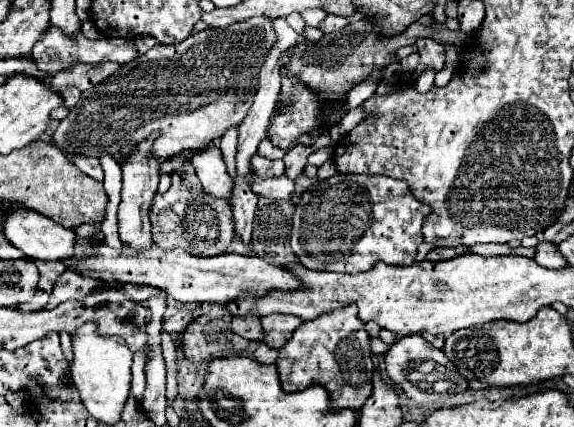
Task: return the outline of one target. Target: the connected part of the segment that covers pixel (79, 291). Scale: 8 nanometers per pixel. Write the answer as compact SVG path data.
M65 269L58 277L51 292L47 309L55 307L67 299L83 300L91 293L93 287L99 287L99 283L95 279L83 277L83 275L75 273L75 269Z

